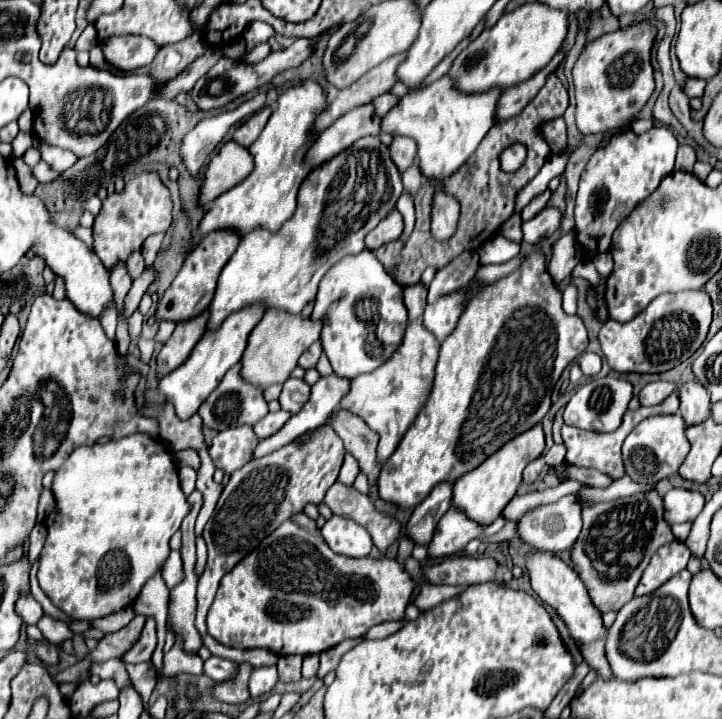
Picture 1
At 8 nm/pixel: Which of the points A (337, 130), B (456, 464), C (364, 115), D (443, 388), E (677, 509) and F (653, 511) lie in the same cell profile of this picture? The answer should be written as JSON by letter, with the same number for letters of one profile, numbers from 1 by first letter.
{"A":1,"B":2,"C":1,"D":2,"E":3,"F":4}

